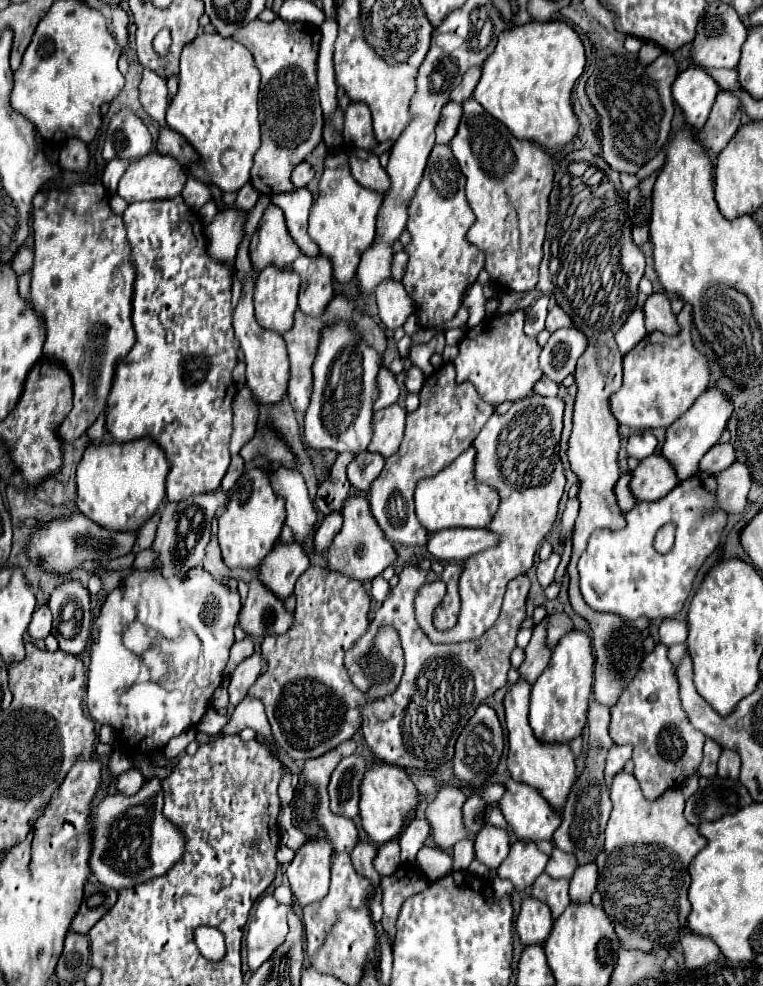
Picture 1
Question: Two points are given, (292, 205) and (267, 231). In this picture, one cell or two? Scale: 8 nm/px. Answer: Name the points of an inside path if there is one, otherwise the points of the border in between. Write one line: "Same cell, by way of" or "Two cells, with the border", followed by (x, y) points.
Two cells, with the border (271, 203), (278, 205), (283, 210), (287, 229), (302, 254)

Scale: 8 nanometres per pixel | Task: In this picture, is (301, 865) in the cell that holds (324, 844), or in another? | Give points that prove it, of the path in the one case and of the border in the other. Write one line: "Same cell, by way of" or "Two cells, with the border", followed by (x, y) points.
Same cell, by way of (316, 858)

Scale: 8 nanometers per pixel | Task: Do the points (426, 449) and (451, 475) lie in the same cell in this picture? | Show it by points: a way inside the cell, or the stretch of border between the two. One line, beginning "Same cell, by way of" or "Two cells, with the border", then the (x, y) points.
Two cells, with the border (414, 494), (417, 485), (423, 479), (437, 475), (439, 471), (445, 469), (447, 465), (450, 465), (459, 457), (463, 451), (472, 446)

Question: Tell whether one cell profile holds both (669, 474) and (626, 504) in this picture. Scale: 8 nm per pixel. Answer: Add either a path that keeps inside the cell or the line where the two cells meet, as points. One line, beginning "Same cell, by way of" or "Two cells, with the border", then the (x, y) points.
Two cells, with the border (630, 472), (632, 475), (632, 479), (629, 487), (631, 488), (631, 493), (633, 493), (635, 499), (638, 500)

